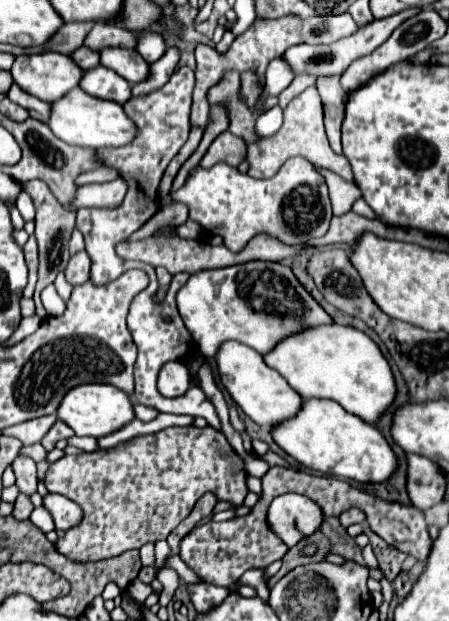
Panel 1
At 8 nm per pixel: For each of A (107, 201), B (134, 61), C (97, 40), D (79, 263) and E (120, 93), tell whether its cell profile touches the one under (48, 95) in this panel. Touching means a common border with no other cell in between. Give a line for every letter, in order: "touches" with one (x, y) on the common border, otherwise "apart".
A: apart
B: apart
C: apart
D: apart
E: touches (81, 78)

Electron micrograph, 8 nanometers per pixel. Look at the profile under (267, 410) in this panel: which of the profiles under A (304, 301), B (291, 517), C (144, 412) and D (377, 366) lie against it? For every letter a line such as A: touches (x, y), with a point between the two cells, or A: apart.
A: touches (239, 343)
B: apart
C: apart
D: touches (282, 377)

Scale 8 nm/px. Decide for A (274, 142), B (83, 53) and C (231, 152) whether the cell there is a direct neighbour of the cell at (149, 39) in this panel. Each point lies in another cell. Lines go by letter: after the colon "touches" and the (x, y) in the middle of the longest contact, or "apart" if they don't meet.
A: apart
B: apart
C: apart

